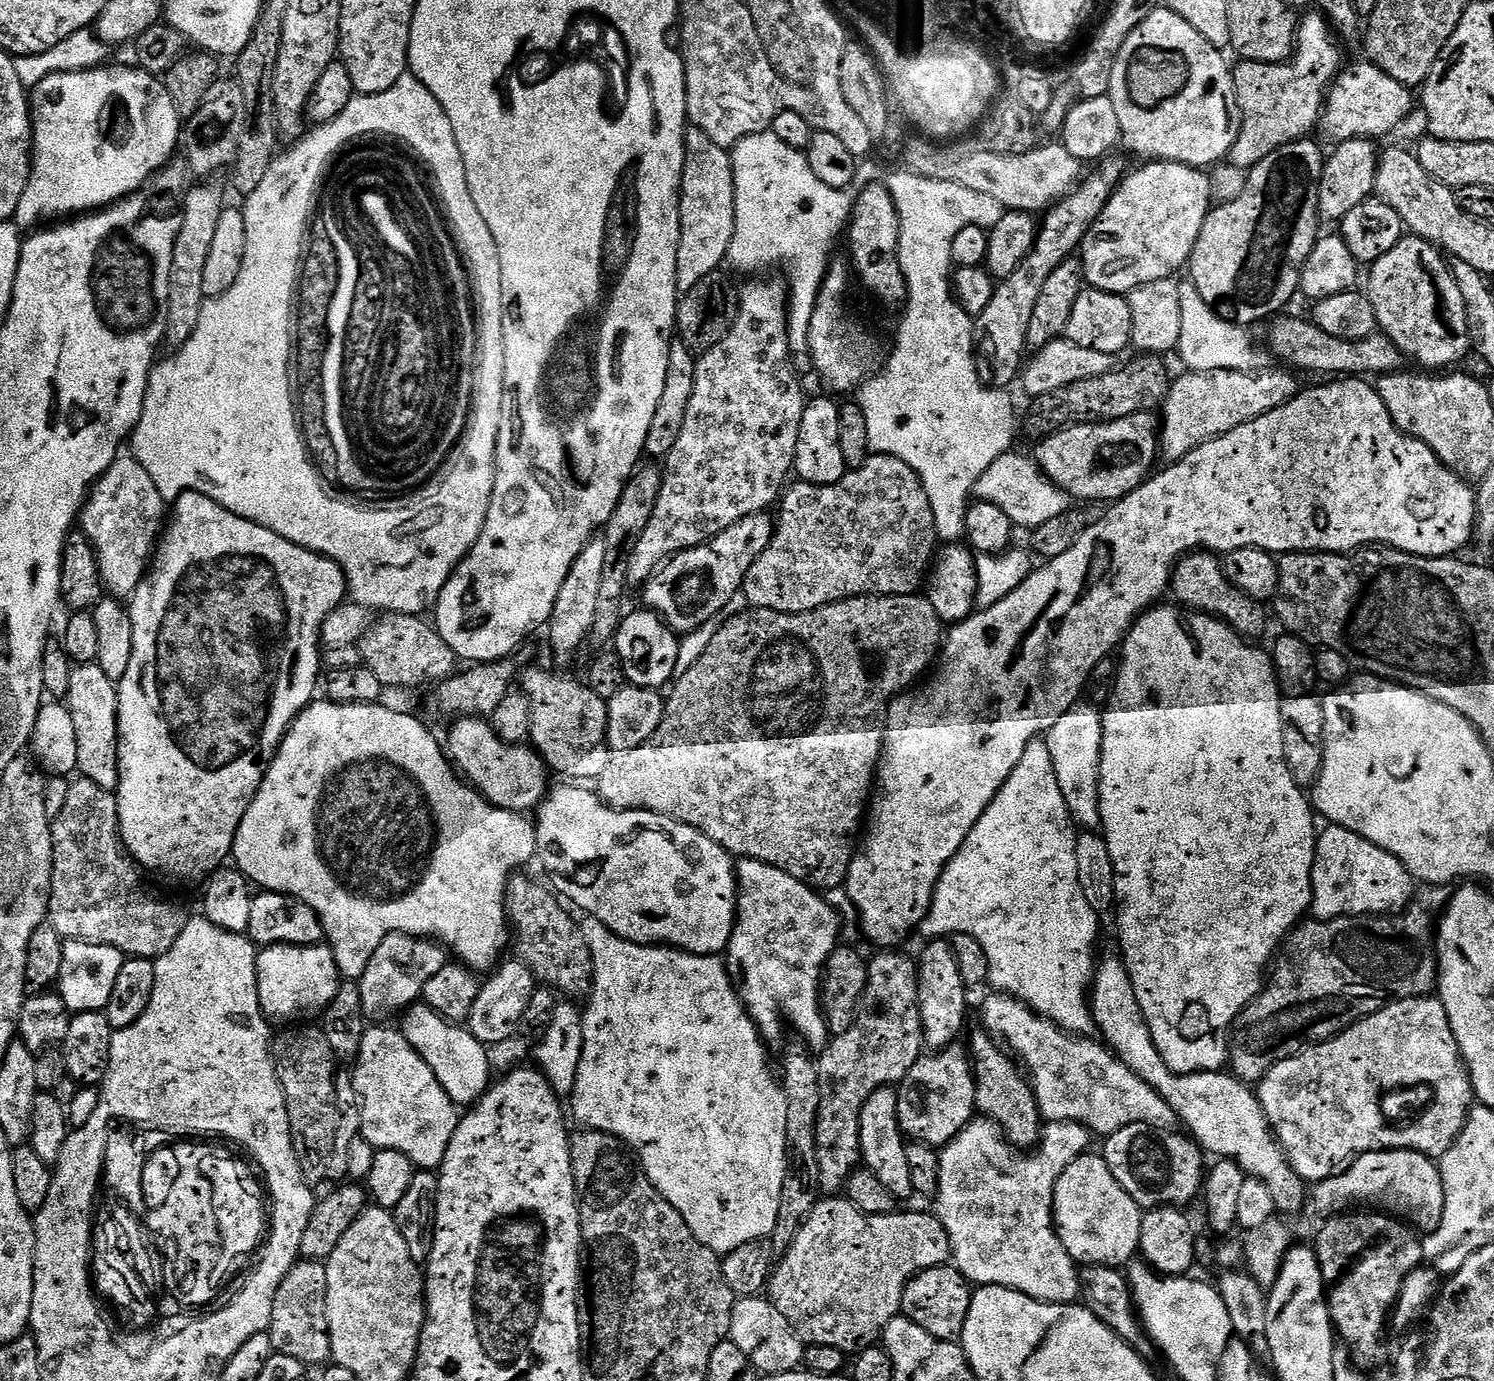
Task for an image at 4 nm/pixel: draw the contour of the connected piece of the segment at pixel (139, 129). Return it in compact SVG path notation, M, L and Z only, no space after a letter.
M99 66L80 72L52 73L31 89L32 150L30 155L32 157L32 169L28 175L26 190L18 202L18 210L14 217L14 223L17 228L21 230L36 230L41 227L42 222L56 222L61 218L75 218L81 214L107 208L110 204L116 204L130 193L137 192L160 169L168 167L170 161L175 157L172 156L175 152L177 155L178 149L182 144L182 118L176 113L176 107L170 98L168 87L164 85L163 79L157 78L153 73L145 72L139 66L131 66L132 68L108 67L110 66Z

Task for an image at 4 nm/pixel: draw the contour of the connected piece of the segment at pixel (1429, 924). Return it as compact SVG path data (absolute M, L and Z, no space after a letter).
M1409 906L1403 912L1382 916L1339 916L1336 920L1308 918L1293 928L1264 989L1240 1011L1240 1017L1230 1029L1228 1064L1231 1075L1249 1086L1255 1085L1278 1062L1289 1060L1313 1044L1323 1044L1339 1032L1345 1032L1351 1024L1373 1016L1384 1007L1386 998L1409 1000L1415 996L1432 996L1438 988L1434 916L1432 920L1426 909L1416 907Z

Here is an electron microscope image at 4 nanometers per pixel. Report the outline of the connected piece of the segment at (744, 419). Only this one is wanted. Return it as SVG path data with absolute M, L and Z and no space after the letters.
M768 274L763 278L749 280L752 281L740 288L740 313L734 326L722 338L722 342L718 342L697 359L694 394L690 394L690 407L686 409L686 423L682 426L682 434L678 437L678 442L674 442L674 450L670 450L670 454L663 457L664 477L662 478L662 490L658 494L658 504L654 506L654 514L650 517L650 524L646 526L646 530L642 530L642 538L638 538L638 542L628 559L629 585L642 586L656 572L656 569L671 556L676 556L688 548L697 548L700 544L708 543L709 540L722 534L730 526L734 526L734 522L738 522L750 514L771 509L771 504L773 503L773 507L781 499L782 489L785 487L784 479L787 478L788 472L790 476L793 471L796 463L798 430L802 426L806 395L804 396L804 388L800 385L795 370L792 369L792 352L788 349L788 343L790 343L788 335L788 282L780 274Z

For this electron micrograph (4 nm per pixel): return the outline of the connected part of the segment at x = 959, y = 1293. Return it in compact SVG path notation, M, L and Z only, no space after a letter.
M955 1266L928 1268L912 1277L902 1294L900 1310L910 1322L922 1326L926 1334L934 1334L939 1340L959 1341L964 1335L966 1314L970 1314L970 1302L974 1288Z

